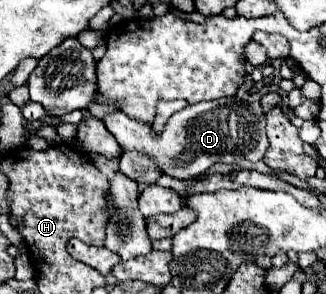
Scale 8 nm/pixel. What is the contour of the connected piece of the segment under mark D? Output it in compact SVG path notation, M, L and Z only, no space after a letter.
M216 99L188 105L168 119L162 135L154 135L150 127L130 119L124 111L112 111L102 121L122 149L148 153L166 175L180 181L204 175L214 163L236 163L238 159L262 161L268 149L266 119L260 103L244 103L242 99Z

